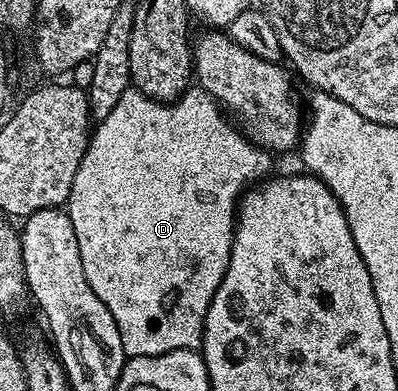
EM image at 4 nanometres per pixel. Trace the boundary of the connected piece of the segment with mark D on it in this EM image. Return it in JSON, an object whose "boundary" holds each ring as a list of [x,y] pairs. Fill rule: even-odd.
{"boundary":[[[131,87],[121,96],[119,103],[115,103],[111,115],[96,122],[89,138],[89,146],[83,155],[83,163],[79,171],[75,171],[75,183],[71,183],[67,212],[71,219],[71,227],[75,227],[79,256],[83,259],[83,275],[87,275],[87,283],[91,283],[91,291],[99,295],[103,307],[111,311],[111,319],[115,319],[115,327],[119,327],[119,335],[123,339],[126,358],[163,355],[176,349],[201,348],[207,307],[211,305],[211,299],[229,266],[233,226],[237,223],[238,198],[246,189],[270,176],[269,168],[273,165],[272,159],[274,160],[261,146],[253,144],[232,120],[225,121],[224,116],[226,117],[226,114],[222,106],[218,105],[207,90],[200,87],[190,87],[176,101],[168,103],[151,99]]]}

